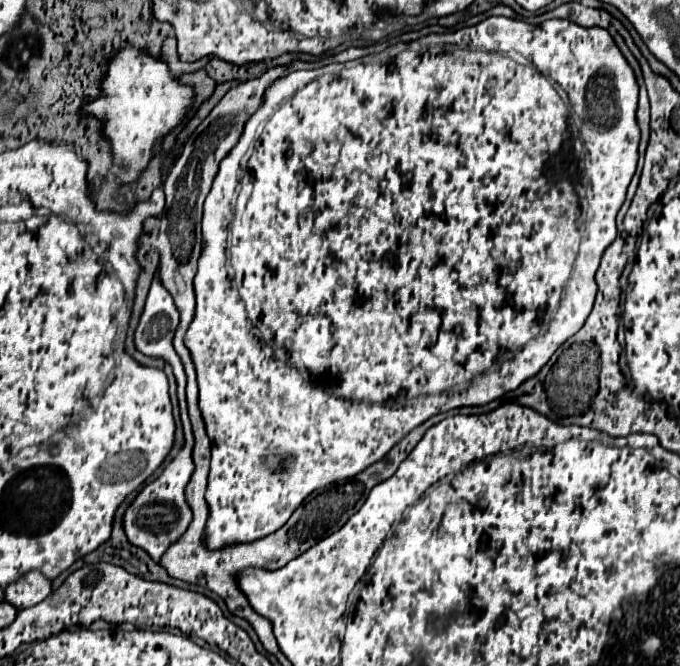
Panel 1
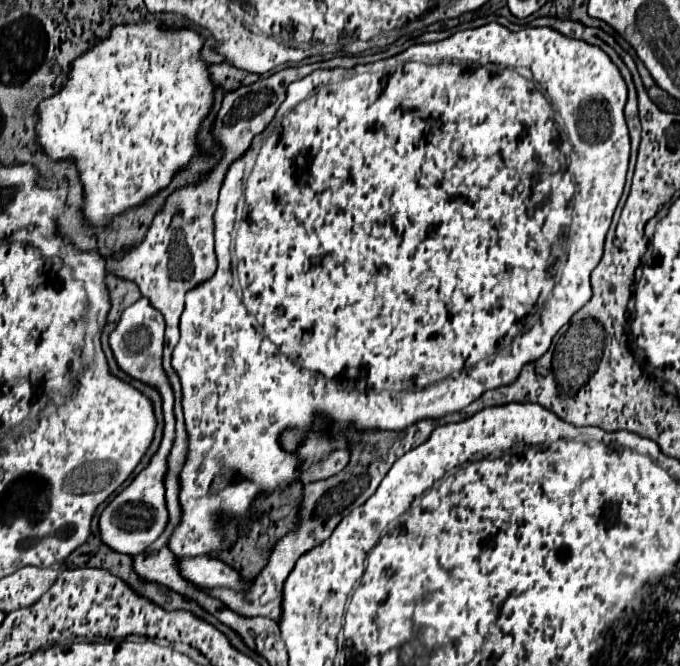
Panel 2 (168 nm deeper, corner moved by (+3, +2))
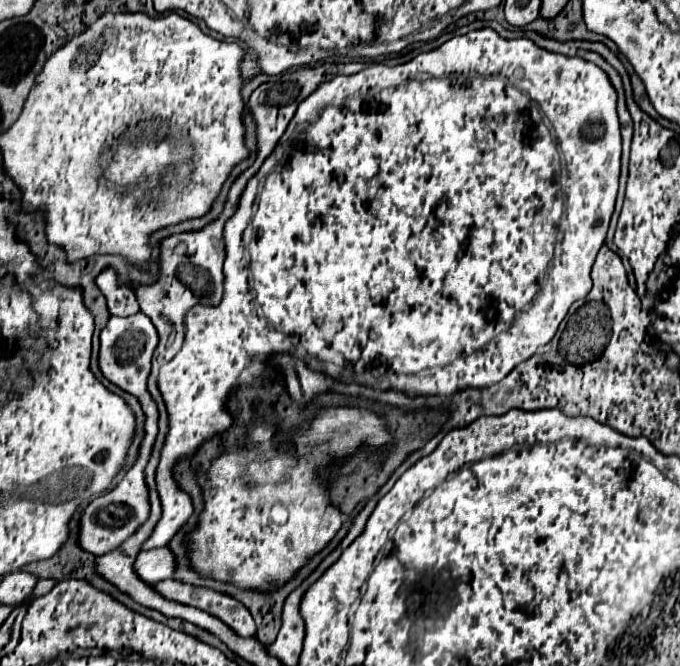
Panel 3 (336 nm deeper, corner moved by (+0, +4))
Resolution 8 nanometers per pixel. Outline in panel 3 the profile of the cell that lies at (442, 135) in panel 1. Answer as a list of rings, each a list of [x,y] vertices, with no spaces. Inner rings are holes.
[[[481,28],[481,30],[471,30],[471,32],[467,32],[467,34],[463,34],[463,36],[455,36],[455,38],[451,38],[451,40],[449,40],[449,42],[445,42],[445,44],[443,44],[443,46],[439,46],[439,48],[435,48],[435,50],[431,50],[431,52],[421,52],[421,54],[419,54],[419,56],[417,56],[417,58],[413,58],[413,60],[409,60],[409,62],[405,62],[405,64],[399,64],[399,66],[393,66],[393,68],[389,68],[389,66],[371,66],[371,68],[367,68],[367,70],[365,70],[365,72],[359,72],[359,74],[353,74],[353,76],[337,76],[337,78],[335,78],[335,80],[331,80],[331,82],[323,82],[323,84],[321,84],[321,86],[319,86],[319,88],[317,88],[317,90],[315,90],[315,92],[313,92],[313,94],[311,94],[311,96],[309,96],[309,98],[305,98],[305,100],[303,100],[303,102],[301,102],[301,104],[299,104],[299,108],[297,108],[297,110],[296,110],[296,112],[295,112],[295,115],[294,115],[294,117],[293,117],[293,118],[292,118],[292,120],[291,120],[291,121],[290,121],[290,123],[289,123],[289,125],[288,125],[288,127],[287,127],[287,130],[285,130],[285,134],[283,134],[283,136],[282,136],[282,137],[281,137],[281,140],[279,140],[279,142],[277,142],[277,146],[276,146],[276,149],[275,149],[275,150],[277,150],[277,152],[271,152],[271,154],[269,154],[269,156],[267,156],[267,158],[265,158],[265,162],[263,162],[263,164],[261,164],[261,168],[259,168],[259,170],[257,170],[257,174],[255,174],[255,178],[251,178],[251,180],[249,180],[249,182],[247,182],[247,188],[245,188],[245,198],[243,198],[243,194],[241,194],[241,198],[239,198],[239,203],[238,203],[238,206],[237,206],[237,209],[236,209],[236,212],[235,212],[235,214],[234,214],[234,215],[233,215],[233,216],[232,216],[232,217],[231,217],[231,218],[230,218],[230,219],[229,219],[229,220],[228,220],[228,221],[227,221],[227,222],[226,222],[226,224],[225,224],[225,227],[224,227],[224,233],[223,233],[223,239],[224,239],[224,243],[225,243],[225,251],[226,251],[226,258],[225,258],[225,261],[224,261],[224,265],[223,265],[223,272],[224,272],[224,276],[225,276],[225,280],[224,280],[224,295],[223,295],[223,300],[221,300],[221,302],[219,302],[219,306],[193,306],[193,308],[191,308],[191,310],[189,310],[189,312],[187,312],[187,316],[185,316],[185,328],[187,328],[187,332],[185,332],[185,342],[183,342],[183,348],[181,348],[181,350],[179,350],[179,354],[177,354],[177,356],[175,356],[175,358],[173,358],[173,360],[171,360],[171,362],[169,362],[169,364],[165,364],[165,366],[163,366],[163,368],[161,368],[161,372],[159,372],[159,390],[161,390],[161,394],[163,394],[163,398],[165,398],[165,404],[167,404],[167,410],[169,410],[169,436],[167,436],[167,442],[165,442],[165,446],[163,446],[163,452],[161,452],[161,464],[159,464],[159,468],[157,468],[157,486],[159,486],[159,496],[161,496],[161,504],[163,504],[163,518],[161,518],[161,520],[159,520],[159,524],[157,524],[157,528],[155,528],[155,530],[153,530],[153,534],[151,534],[151,538],[149,538],[149,540],[147,540],[147,542],[144,542],[144,544],[143,544],[143,546],[142,546],[142,550],[150,550],[150,549],[153,549],[153,548],[159,548],[159,546],[169,546],[169,542],[171,542],[171,540],[173,540],[173,536],[175,536],[175,534],[177,534],[177,532],[179,532],[179,530],[181,530],[181,528],[183,528],[183,524],[185,524],[185,520],[187,520],[187,518],[189,518],[189,516],[191,516],[191,514],[193,514],[193,502],[191,502],[191,496],[189,496],[189,494],[187,494],[187,492],[183,492],[183,490],[181,490],[181,488],[179,488],[179,484],[177,484],[177,480],[175,480],[175,476],[173,476],[173,468],[175,468],[175,464],[177,464],[177,462],[179,462],[179,460],[183,460],[183,458],[187,458],[187,456],[193,456],[193,454],[195,454],[195,452],[197,452],[197,450],[199,450],[199,446],[201,446],[201,444],[203,444],[203,442],[205,442],[205,440],[209,440],[209,438],[213,438],[213,436],[215,436],[215,434],[219,434],[219,432],[223,432],[223,430],[227,430],[227,428],[229,428],[229,426],[231,426],[231,424],[233,424],[233,416],[231,416],[231,412],[229,412],[229,408],[227,408],[227,402],[229,402],[229,396],[231,396],[231,392],[233,392],[233,390],[237,390],[237,388],[239,388],[239,386],[243,386],[243,384],[255,384],[255,382],[259,382],[259,380],[263,380],[263,382],[269,382],[269,384],[273,384],[273,382],[285,382],[285,374],[283,374],[283,370],[281,370],[281,368],[279,368],[279,366],[275,366],[275,364],[271,364],[271,358],[273,358],[273,356],[277,356],[277,354],[289,354],[289,356],[293,356],[293,358],[299,358],[299,360],[303,360],[303,358],[307,358],[307,366],[309,366],[309,368],[311,368],[311,370],[315,370],[315,372],[321,372],[321,374],[325,374],[325,376],[329,376],[329,378],[335,378],[335,380],[339,380],[339,382],[343,382],[343,384],[355,384],[355,382],[357,382],[357,384],[361,384],[361,386],[369,386],[369,388],[375,388],[375,390],[381,390],[381,392],[385,392],[385,390],[397,390],[397,392],[403,392],[403,394],[407,394],[407,396],[409,396],[409,398],[417,398],[417,396],[453,396],[453,394],[457,394],[457,392],[461,392],[461,390],[467,390],[467,388],[487,388],[487,386],[491,386],[491,384],[495,384],[495,382],[499,382],[499,380],[503,380],[503,378],[505,378],[505,376],[507,376],[507,374],[509,374],[509,372],[511,372],[511,370],[513,370],[513,368],[515,368],[515,366],[517,366],[517,364],[519,364],[519,362],[523,362],[523,360],[527,360],[527,358],[531,358],[531,356],[533,356],[533,354],[535,354],[535,352],[537,352],[537,348],[539,348],[539,346],[541,346],[541,344],[543,344],[543,346],[545,346],[545,344],[547,344],[547,343],[549,343],[549,342],[551,342],[551,340],[553,340],[553,336],[555,336],[555,332],[557,332],[557,328],[559,328],[559,324],[561,324],[561,320],[563,320],[563,318],[565,318],[565,316],[567,316],[567,312],[569,312],[569,308],[571,308],[571,304],[573,304],[573,302],[575,302],[575,300],[581,300],[581,298],[585,298],[585,296],[587,296],[587,294],[589,294],[589,290],[591,290],[591,286],[593,286],[593,282],[591,282],[591,266],[593,266],[593,264],[595,264],[595,258],[597,258],[597,252],[599,252],[599,250],[601,250],[601,246],[603,246],[603,242],[605,242],[605,236],[607,236],[607,228],[609,228],[609,220],[611,220],[611,214],[613,214],[613,208],[615,208],[615,198],[617,198],[617,190],[619,190],[619,172],[621,172],[621,124],[619,124],[619,116],[617,116],[617,90],[615,90],[615,86],[613,86],[613,84],[611,84],[611,80],[609,80],[609,76],[607,76],[607,74],[605,74],[605,72],[603,72],[603,70],[601,70],[601,68],[599,68],[599,66],[597,66],[597,64],[593,64],[593,62],[587,62],[587,60],[583,60],[583,58],[571,58],[571,56],[565,56],[565,54],[559,54],[559,52],[551,52],[551,50],[545,50],[545,48],[539,48],[539,46],[537,46],[537,44],[535,44],[535,42],[533,42],[533,40],[529,40],[529,38],[515,38],[515,40],[507,40],[507,38],[501,38],[501,36],[499,36],[499,34],[497,34],[497,32],[495,32],[495,30],[493,30],[493,28]],[[449,70],[457,70],[457,72],[455,72],[455,74],[453,74],[453,72],[451,72],[451,74],[449,74]],[[385,72],[387,72],[387,74],[385,74]],[[411,74],[413,74],[413,78],[409,78],[409,76],[411,76]],[[421,74],[433,74],[433,76],[429,76],[429,78],[421,78]],[[441,74],[443,74],[443,76],[441,76]],[[469,74],[477,74],[477,76],[469,76]],[[403,80],[405,80],[405,82],[403,82]],[[397,82],[401,82],[401,84],[397,84]],[[515,86],[525,86],[525,90],[523,90],[523,92],[521,92],[521,90],[519,90],[519,88],[515,88]],[[525,92],[533,92],[533,96],[531,96],[531,94],[529,94],[529,96],[527,96],[527,94],[525,94]],[[493,94],[495,94],[495,96],[493,96]],[[531,98],[533,98],[533,100],[531,100]],[[321,106],[325,106],[325,108],[323,108],[323,110],[321,110]],[[593,106],[595,106],[595,110],[593,110]],[[319,110],[321,110],[321,114],[317,114],[317,112],[319,112]],[[305,112],[307,112],[307,114],[309,114],[309,116],[313,116],[313,114],[317,114],[317,118],[313,118],[313,120],[311,120],[311,122],[309,122],[309,120],[307,120],[307,118],[305,118],[305,120],[303,120],[303,116],[305,116]],[[391,148],[393,148],[393,152],[391,152]],[[389,154],[391,154],[391,156],[389,156]],[[327,156],[329,156],[329,158],[327,158]],[[381,166],[385,166],[385,170],[381,170]],[[274,167],[275,167],[275,168],[277,168],[277,174],[269,174],[269,170],[273,170],[273,168],[274,168]],[[505,170],[507,170],[507,172],[509,172],[509,176],[507,176],[507,178],[505,178]],[[295,186],[297,186],[297,188],[295,188]],[[257,188],[258,188],[258,192],[257,192]],[[287,188],[289,188],[289,208],[287,208]],[[251,192],[253,192],[253,196],[251,196]],[[247,194],[249,194],[249,196],[247,196]],[[256,202],[257,202],[257,212],[256,212],[256,213],[255,213],[255,215],[254,215],[254,216],[253,216],[253,210],[254,210],[254,206],[255,206],[255,203],[256,203]],[[283,206],[285,206],[285,208],[283,208]],[[277,210],[279,210],[279,212],[277,212]],[[283,210],[285,210],[285,212],[283,212]],[[287,212],[289,212],[289,216],[287,216]],[[252,216],[253,216],[253,240],[251,240],[251,244],[249,244],[249,257],[246,257],[246,253],[245,253],[245,250],[244,250],[244,247],[243,247],[243,243],[242,243],[242,234],[243,234],[243,231],[244,231],[244,230],[245,230],[245,229],[246,229],[246,227],[247,227],[247,225],[248,225],[248,222],[249,222],[249,220],[250,220],[250,219],[251,219],[251,218],[252,218]],[[561,238],[563,238],[563,240],[561,240]],[[559,240],[561,240],[561,242],[559,242]],[[551,260],[553,260],[553,266],[549,266],[549,262],[551,262]],[[507,262],[509,262],[509,264],[507,264]],[[507,266],[509,266],[509,268],[507,268]],[[295,268],[299,268],[299,270],[301,270],[301,274],[299,274],[299,276],[297,276],[297,272],[295,272]],[[545,274],[547,274],[547,282],[545,282]],[[249,278],[251,278],[251,280],[249,280]],[[251,282],[253,282],[253,290],[251,290]],[[293,294],[297,294],[297,298],[295,298],[295,296],[293,296]],[[275,302],[277,302],[277,304],[275,304]],[[293,304],[295,304],[295,308],[293,308]],[[513,310],[515,310],[515,312],[513,312]],[[513,322],[515,322],[515,324],[513,324]],[[299,328],[301,328],[301,332],[299,332]],[[355,368],[357,368],[357,376],[355,376]],[[387,380],[389,380],[389,382],[387,382]]]

